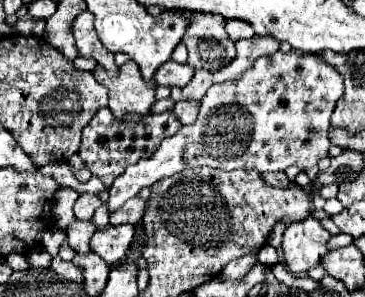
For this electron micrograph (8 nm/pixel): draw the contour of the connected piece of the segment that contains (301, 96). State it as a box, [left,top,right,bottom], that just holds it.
[108,50,342,212]

